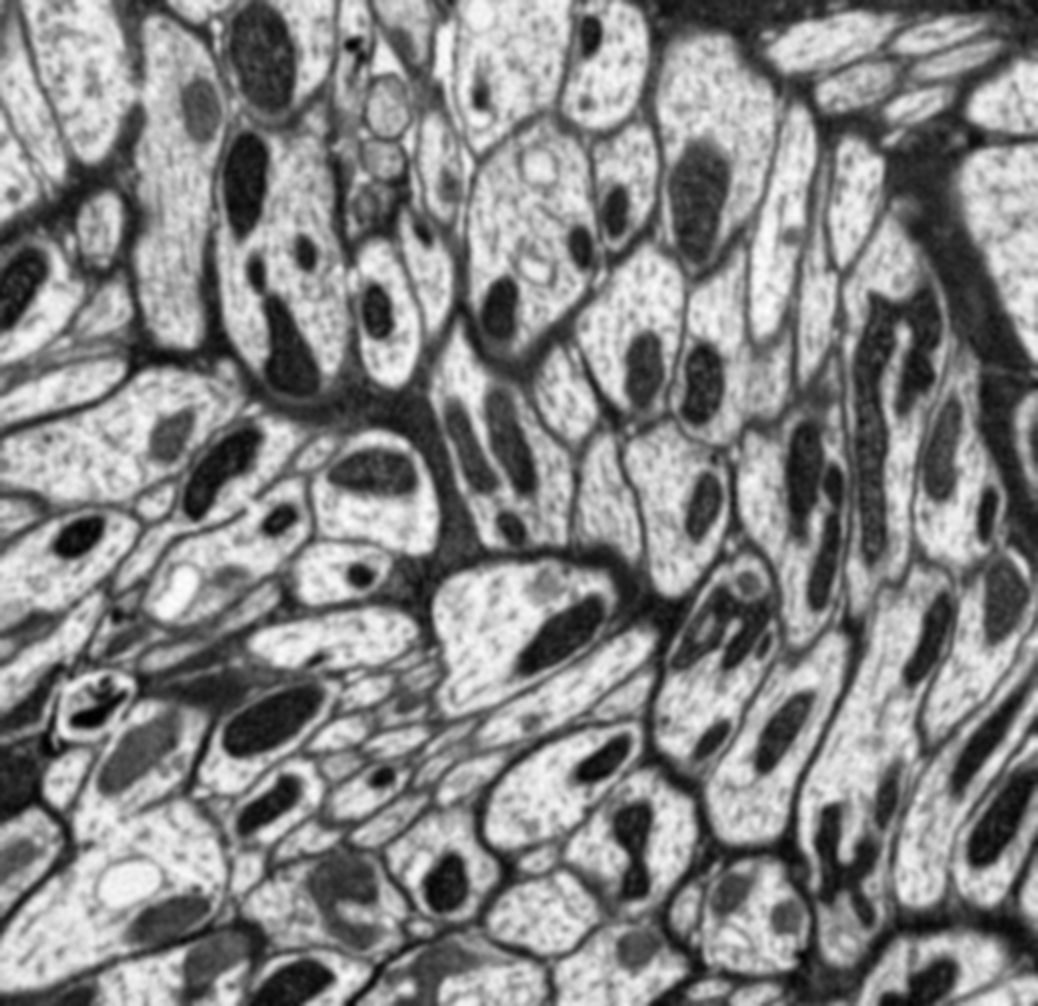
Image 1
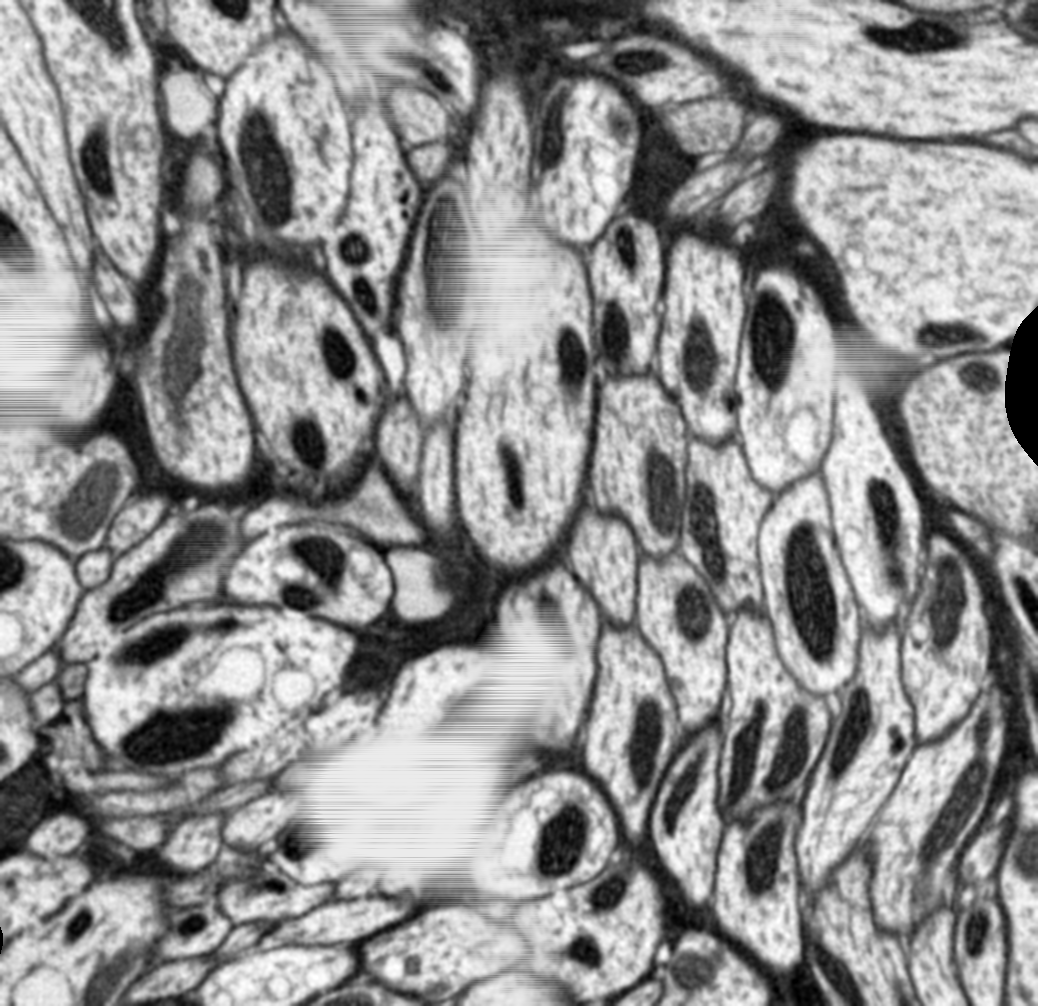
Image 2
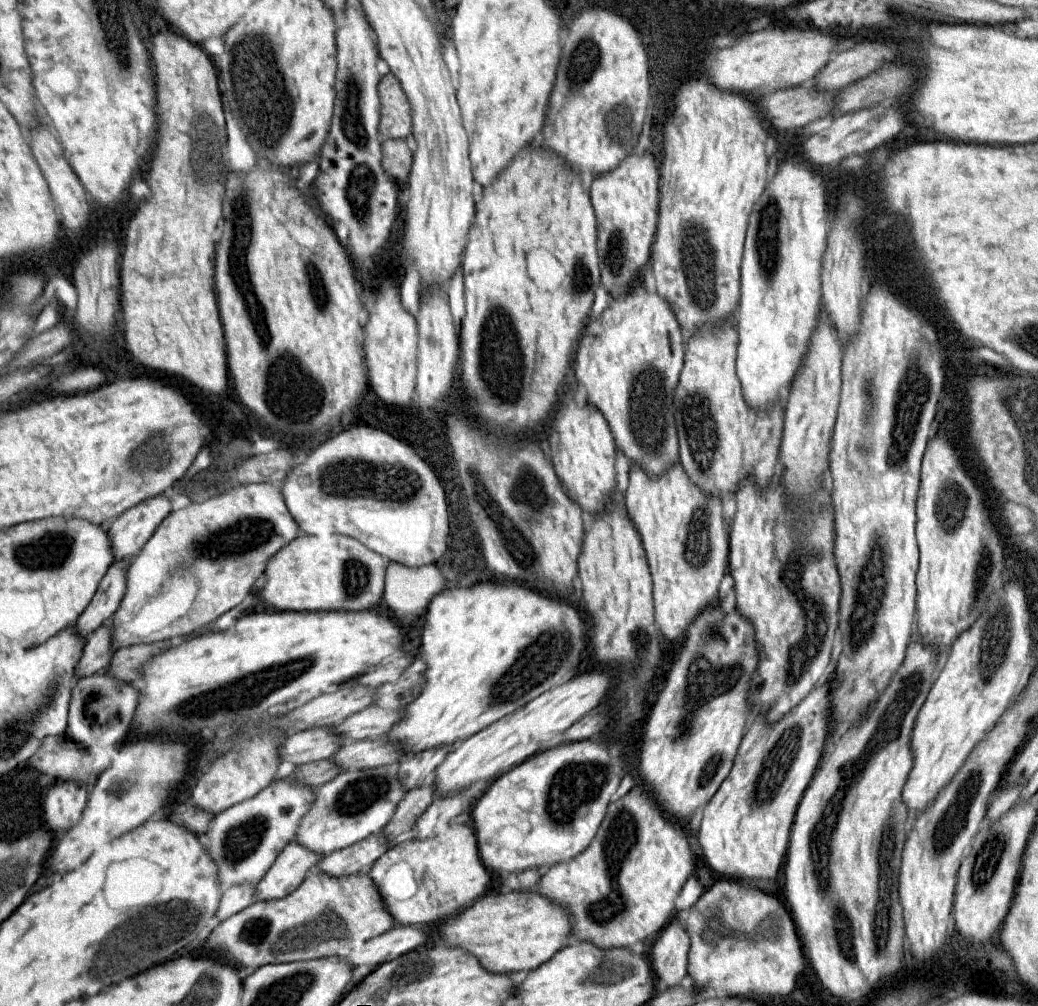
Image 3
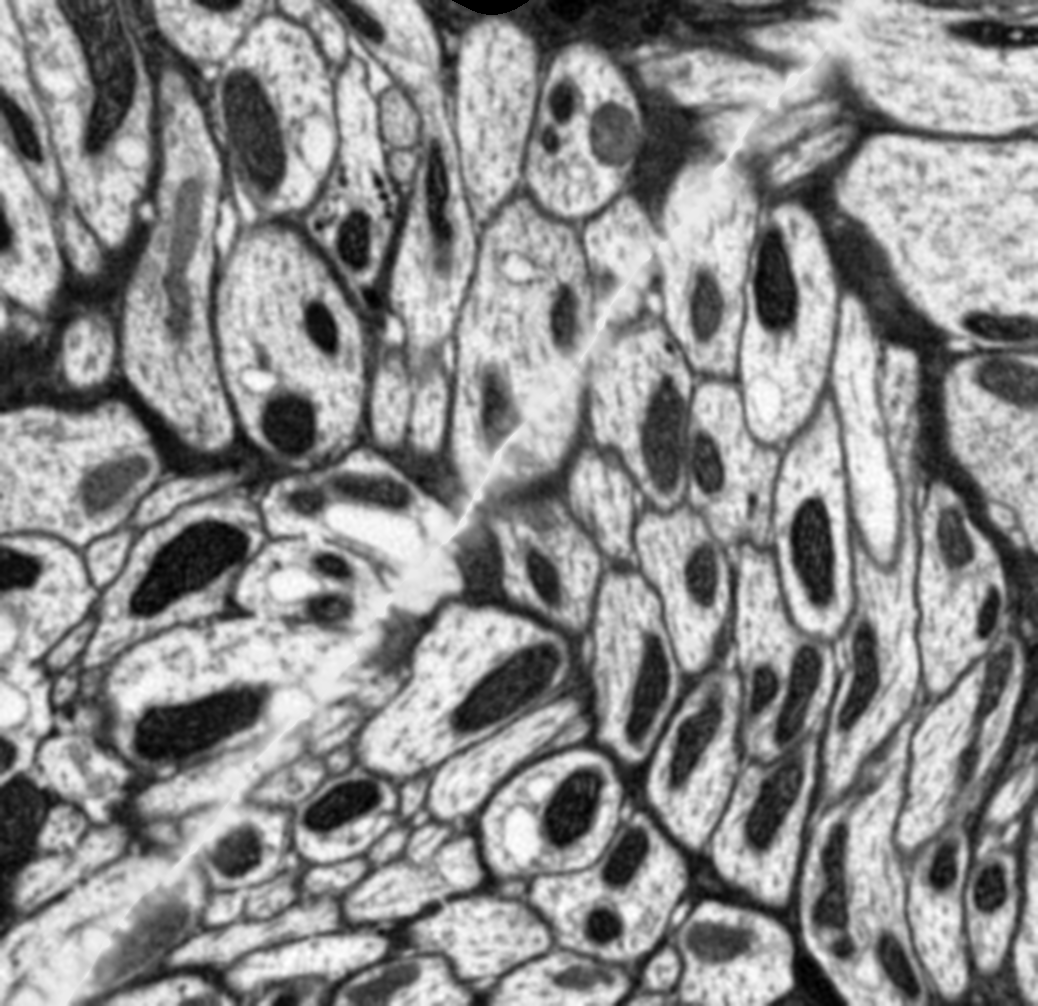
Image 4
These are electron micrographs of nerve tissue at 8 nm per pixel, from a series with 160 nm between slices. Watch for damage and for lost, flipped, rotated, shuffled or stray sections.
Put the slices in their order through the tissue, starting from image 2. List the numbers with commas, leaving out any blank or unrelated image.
2, 4, 3, 1

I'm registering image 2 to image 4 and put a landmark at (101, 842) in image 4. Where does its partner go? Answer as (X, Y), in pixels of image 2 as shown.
(107, 834)

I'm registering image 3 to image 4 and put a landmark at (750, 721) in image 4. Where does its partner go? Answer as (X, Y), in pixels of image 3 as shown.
(743, 729)

